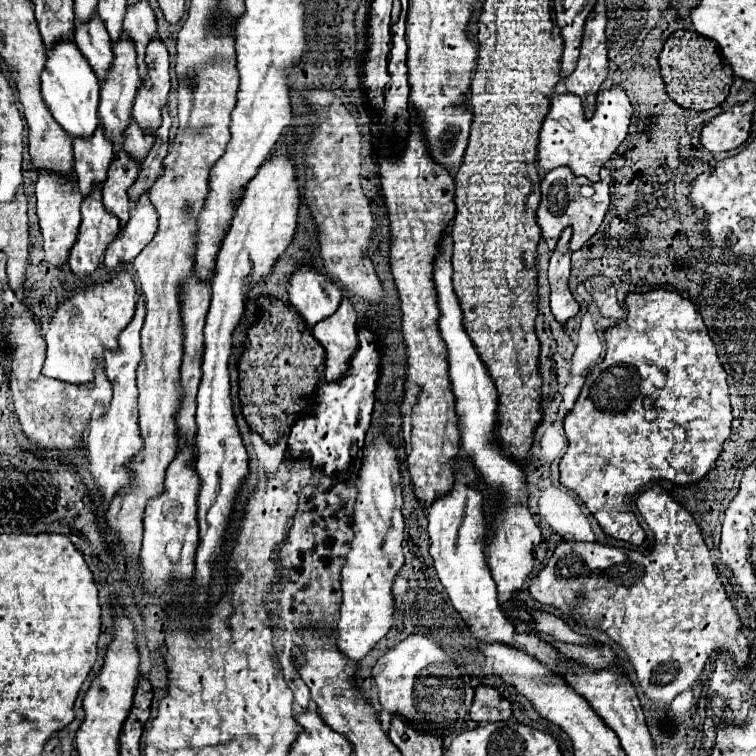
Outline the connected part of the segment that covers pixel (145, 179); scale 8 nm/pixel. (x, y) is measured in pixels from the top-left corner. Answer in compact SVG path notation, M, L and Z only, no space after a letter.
M164 106L164 112L162 112L162 124L160 128L156 130L156 142L154 146L148 150L146 158L140 162L140 172L138 172L138 178L136 182L132 184L128 196L130 196L130 202L138 202L140 194L148 192L150 186L154 184L154 180L160 176L162 172L162 160L164 156L168 154L168 132L170 132L170 114L168 114L168 106Z

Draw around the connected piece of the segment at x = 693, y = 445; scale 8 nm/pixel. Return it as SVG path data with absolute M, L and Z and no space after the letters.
M664 288L652 290L652 292L644 292L644 294L628 294L626 296L626 306L628 306L628 316L624 320L624 324L616 324L610 326L604 332L606 338L606 356L600 364L596 364L590 374L586 376L586 382L582 386L582 392L574 404L574 408L566 414L564 418L564 430L568 436L568 450L564 454L564 458L560 460L560 484L568 490L572 490L574 494L578 494L578 498L588 506L588 510L592 512L592 516L598 520L600 528L610 534L612 538L630 542L634 546L646 546L646 534L640 528L634 512L632 512L632 496L638 494L640 488L644 488L646 484L666 478L674 484L692 484L702 480L712 468L714 462L718 458L718 454L722 452L722 444L728 440L730 436L730 424L732 424L732 410L730 410L730 398L728 398L728 382L726 382L726 372L718 360L716 348L712 344L712 338L708 336L706 324L698 312L698 308L682 298L678 292L670 292Z

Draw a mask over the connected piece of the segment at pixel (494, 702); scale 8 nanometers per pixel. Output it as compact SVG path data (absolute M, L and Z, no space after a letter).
M480 684L470 708L470 718L474 722L498 722L512 716L510 702L492 686Z

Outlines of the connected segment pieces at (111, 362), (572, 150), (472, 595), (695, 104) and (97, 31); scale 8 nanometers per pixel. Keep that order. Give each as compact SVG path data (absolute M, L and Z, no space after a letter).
M140 294L132 322L124 328L124 332L120 332L116 352L104 352L106 374L112 384L114 398L106 410L102 406L94 408L92 420L90 420L90 434L86 438L86 448L90 452L90 474L104 494L106 508L114 498L114 494L132 482L132 474L126 470L126 464L144 446L140 428L138 428L138 396L136 396L136 368L142 358L140 330L144 324L144 314L146 314L146 302L144 302L144 296Z
M612 86L610 90L602 92L602 110L594 112L590 120L584 116L584 108L578 96L554 96L538 140L538 168L550 172L558 166L568 166L576 176L586 176L588 180L596 182L600 168L610 160L620 142L626 138L630 116L632 104L620 86Z
M456 458L456 466L454 466L454 488L448 496L436 500L430 508L428 508L428 534L430 534L430 556L434 558L434 568L438 572L438 578L442 582L442 586L446 588L454 608L460 612L460 616L464 618L464 622L468 624L468 628L472 630L472 634L484 642L484 644L492 644L492 642L498 642L498 644L506 644L506 646L512 646L512 648L518 648L518 650L524 650L524 652L530 652L530 656L534 656L536 660L540 660L540 664L548 666L554 674L560 674L556 672L556 664L560 664L560 654L556 652L556 648L552 648L550 644L546 644L544 640L540 640L538 636L532 636L532 634L516 634L516 626L514 622L502 612L500 604L498 604L498 598L496 598L496 584L490 576L490 568L484 560L484 548L486 548L486 520L484 520L484 496L480 490L474 488L474 480L478 480L478 472L470 466L468 460L464 458Z
M678 30L676 34L672 34L672 38L666 40L666 44L660 52L660 72L662 72L662 80L666 84L668 96L678 106L692 108L698 112L720 106L726 100L728 90L734 82L732 68L724 60L718 44L700 34L684 32L684 30Z
M92 16L88 24L76 24L74 44L88 58L88 64L96 72L100 80L104 80L110 64L112 64L112 40L108 40L108 32L104 32L104 24Z

